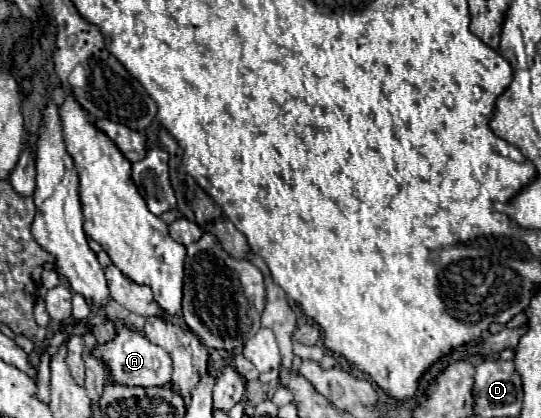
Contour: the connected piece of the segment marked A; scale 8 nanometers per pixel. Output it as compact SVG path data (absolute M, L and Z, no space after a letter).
M118 325L116 337L112 341L108 341L106 345L96 347L96 357L106 363L108 381L114 381L114 383L140 385L140 387L154 387L154 385L164 387L172 379L170 355L162 347L150 343L142 333L138 333L126 325Z

